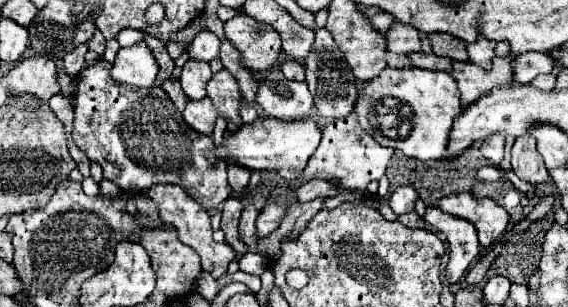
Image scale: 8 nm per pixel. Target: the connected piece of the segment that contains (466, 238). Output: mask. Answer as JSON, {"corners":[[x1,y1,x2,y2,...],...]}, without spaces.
{"corners":[[428,206,422,218,430,226,434,226,438,232,446,234,448,250,450,250,450,262,446,266,446,280,460,282,462,276,466,274,468,266,480,252,476,228,468,220,444,214,436,206]]}

